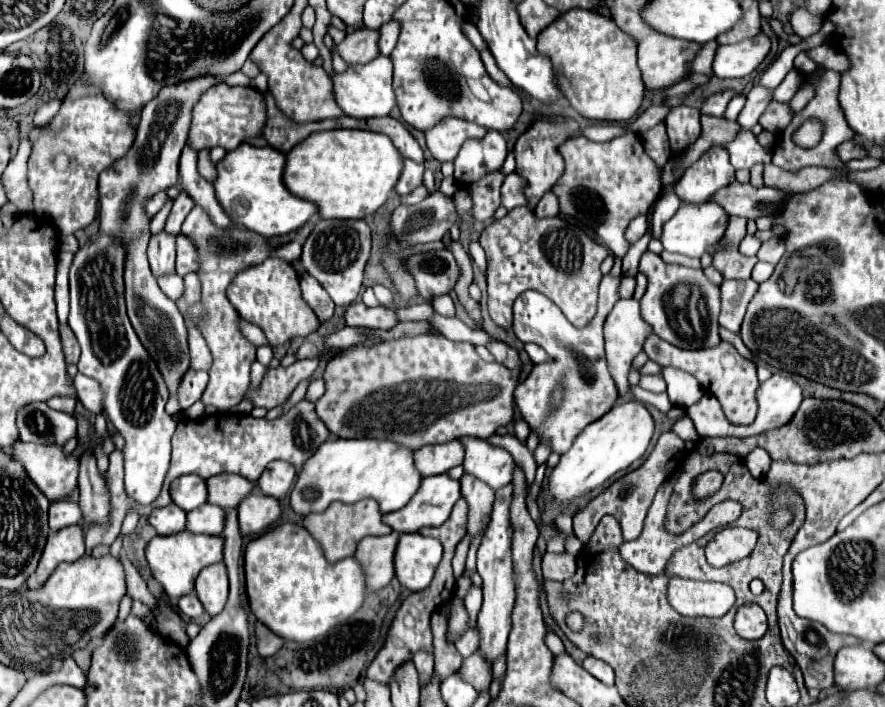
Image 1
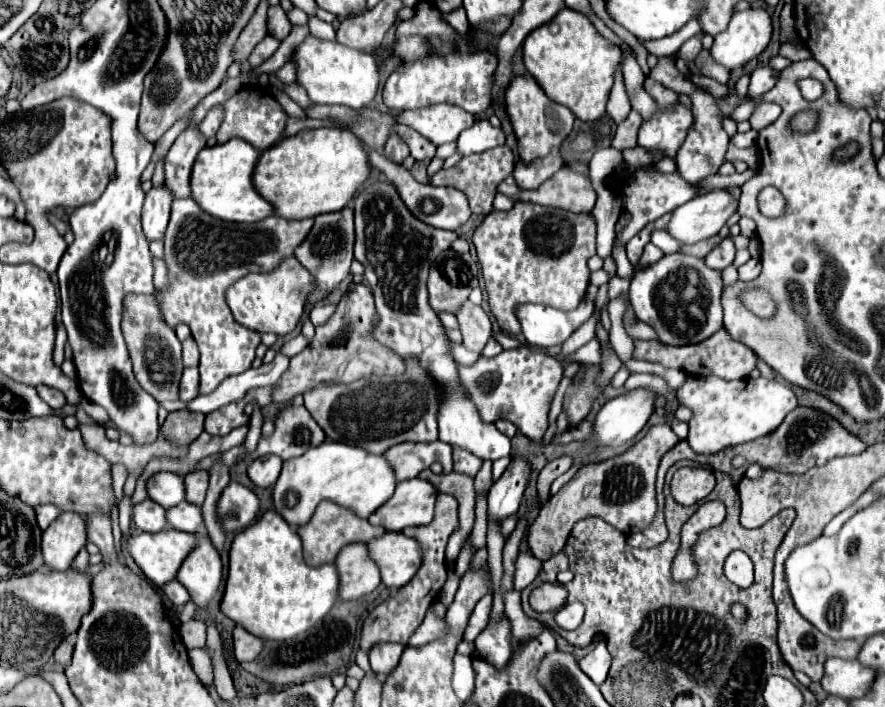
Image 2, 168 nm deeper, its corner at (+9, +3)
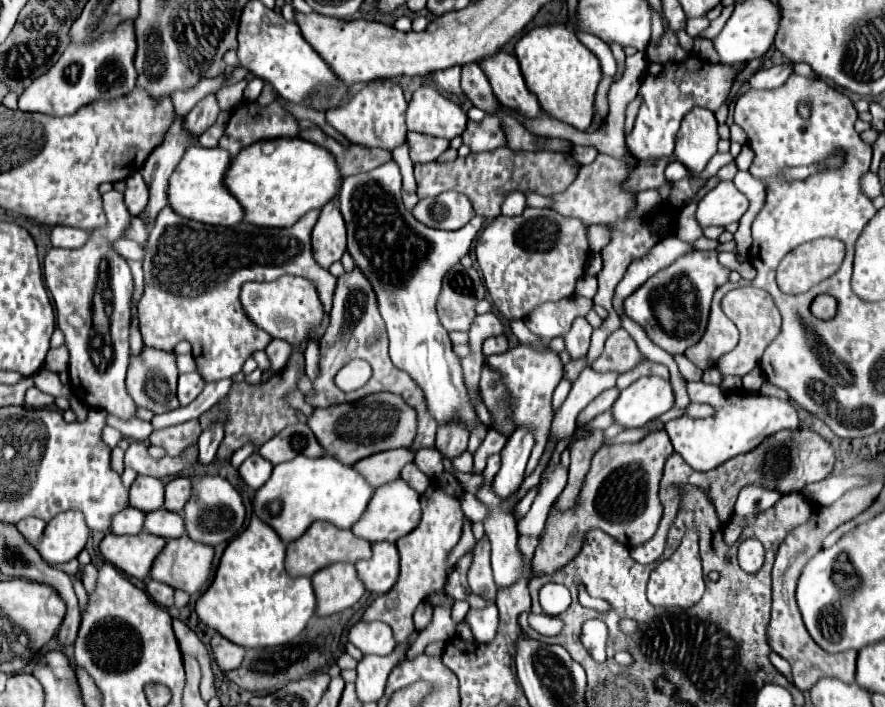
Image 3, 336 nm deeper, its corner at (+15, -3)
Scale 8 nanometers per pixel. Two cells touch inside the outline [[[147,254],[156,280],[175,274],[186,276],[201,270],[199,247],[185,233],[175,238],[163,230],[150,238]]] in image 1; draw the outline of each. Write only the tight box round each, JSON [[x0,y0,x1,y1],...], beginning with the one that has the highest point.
[[147,230,176,280],[175,233,201,276]]

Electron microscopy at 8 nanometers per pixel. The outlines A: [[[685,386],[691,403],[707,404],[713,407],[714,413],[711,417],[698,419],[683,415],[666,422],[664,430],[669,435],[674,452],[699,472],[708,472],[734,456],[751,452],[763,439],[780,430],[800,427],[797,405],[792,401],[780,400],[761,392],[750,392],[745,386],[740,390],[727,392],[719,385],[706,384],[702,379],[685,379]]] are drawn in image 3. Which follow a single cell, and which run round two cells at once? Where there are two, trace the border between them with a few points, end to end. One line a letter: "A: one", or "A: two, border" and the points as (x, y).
A: one

